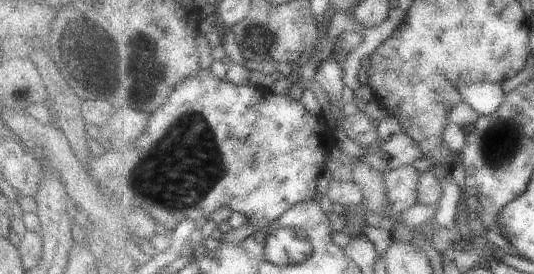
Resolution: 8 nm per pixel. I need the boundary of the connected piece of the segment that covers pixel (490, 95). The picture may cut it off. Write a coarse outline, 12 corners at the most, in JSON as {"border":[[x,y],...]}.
{"border":[[500,83],[472,84],[464,100],[480,115],[493,115],[506,100]]}

